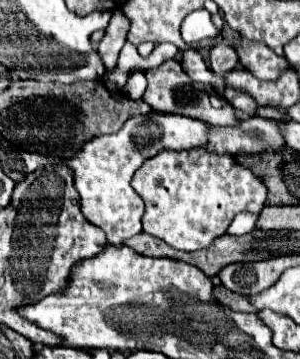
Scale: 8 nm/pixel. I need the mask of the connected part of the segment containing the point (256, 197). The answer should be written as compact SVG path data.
M188 149L182 153L162 151L156 157L146 159L134 173L132 187L146 203L146 211L142 215L142 231L166 241L170 247L180 251L198 251L208 247L216 237L228 231L232 219L240 211L260 213L266 201L266 187L256 181L254 173L238 165L234 157L218 153L198 153L198 149Z

